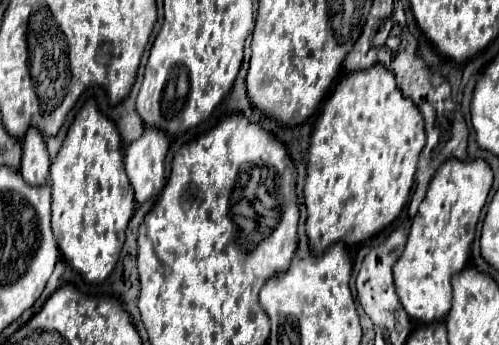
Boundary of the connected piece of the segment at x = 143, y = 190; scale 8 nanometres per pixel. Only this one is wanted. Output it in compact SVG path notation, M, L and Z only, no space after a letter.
M144 128L144 134L126 146L124 168L128 180L134 188L138 204L146 202L152 196L158 196L166 184L164 178L164 160L170 148L166 132L160 128Z

